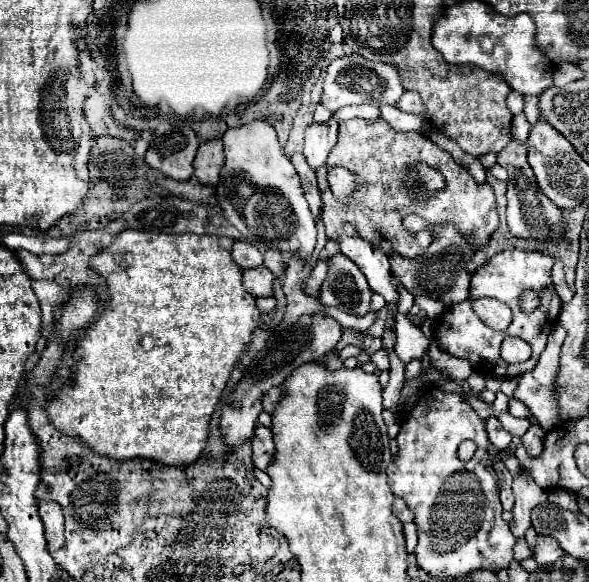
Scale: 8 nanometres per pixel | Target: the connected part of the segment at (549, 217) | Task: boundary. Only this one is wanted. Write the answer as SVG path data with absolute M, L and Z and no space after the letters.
M511 141L505 149L501 149L497 153L497 163L501 167L505 167L507 173L509 173L509 181L507 181L507 225L509 225L509 231L517 239L537 239L539 245L537 245L535 251L551 255L551 249L547 247L547 241L553 243L553 245L559 245L561 241L555 239L555 237L551 237L551 235L557 235L557 233L565 235L567 233L567 225L565 225L563 209L559 209L557 205L553 205L539 191L539 185L535 181L533 169L527 163L527 147L523 143Z

